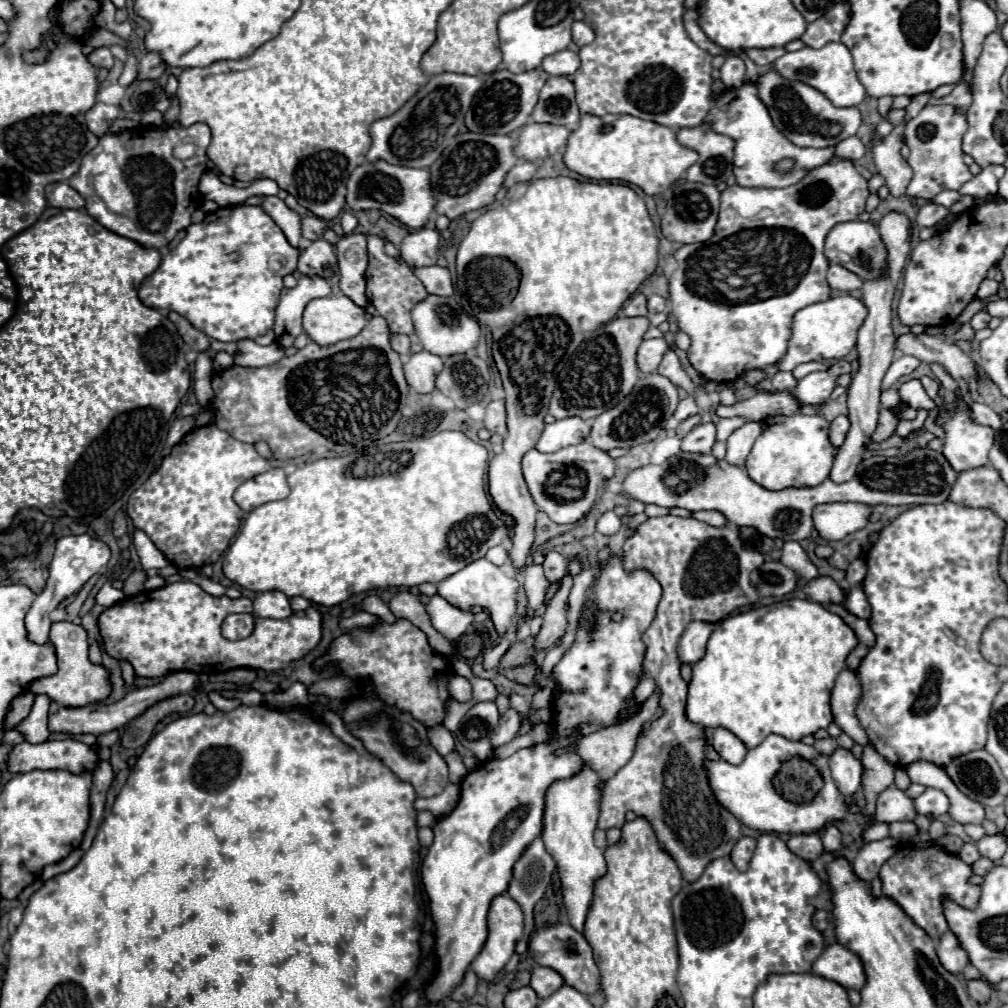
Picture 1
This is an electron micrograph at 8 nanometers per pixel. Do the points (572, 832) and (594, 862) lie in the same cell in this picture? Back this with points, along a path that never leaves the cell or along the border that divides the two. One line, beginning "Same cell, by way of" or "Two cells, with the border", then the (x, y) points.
Same cell, by way of (578, 863)

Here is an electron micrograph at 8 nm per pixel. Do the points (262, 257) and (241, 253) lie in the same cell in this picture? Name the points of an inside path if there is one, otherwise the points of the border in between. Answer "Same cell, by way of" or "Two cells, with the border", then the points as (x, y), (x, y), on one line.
Same cell, by way of (251, 253)

